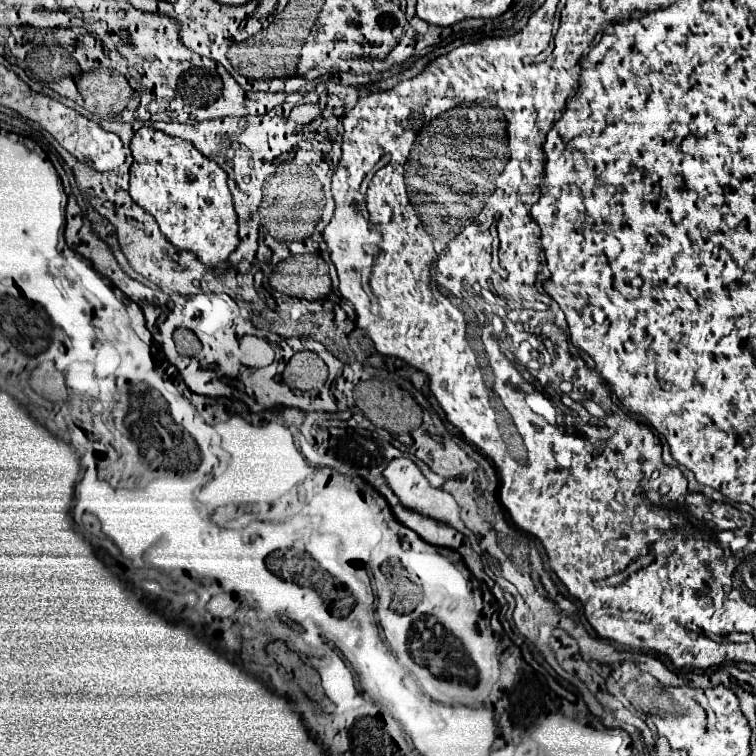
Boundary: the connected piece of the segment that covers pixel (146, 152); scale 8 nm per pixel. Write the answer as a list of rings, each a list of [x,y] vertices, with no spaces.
[[[147,126],[135,132],[131,154],[131,198],[153,214],[161,232],[175,248],[191,250],[197,260],[217,276],[225,274],[231,268],[227,258],[241,242],[227,172],[215,160],[203,156],[191,142],[171,138]]]

